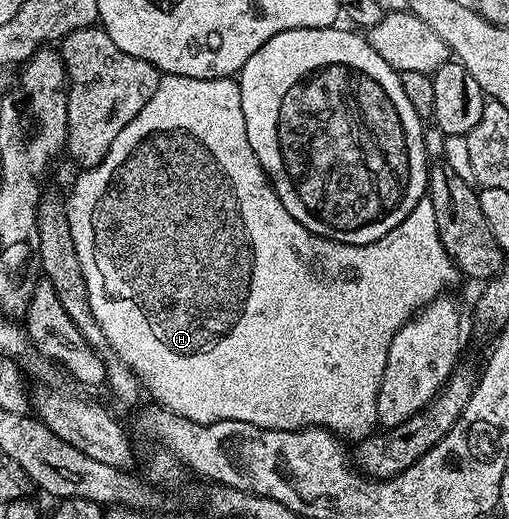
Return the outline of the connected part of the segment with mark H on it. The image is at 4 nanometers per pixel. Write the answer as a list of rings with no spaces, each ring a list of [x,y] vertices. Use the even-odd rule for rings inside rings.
[[[163,75],[157,85],[157,93],[153,93],[153,97],[149,97],[145,109],[141,109],[141,113],[137,113],[137,117],[133,117],[133,121],[129,121],[129,125],[125,125],[125,129],[121,129],[121,133],[117,133],[117,137],[113,137],[113,145],[109,145],[109,153],[105,153],[105,157],[96,167],[88,167],[78,173],[80,175],[76,177],[75,184],[71,187],[71,196],[68,194],[65,202],[67,204],[67,216],[69,217],[69,229],[73,233],[73,245],[77,245],[77,257],[81,261],[81,273],[85,277],[85,285],[89,285],[89,309],[93,309],[93,317],[97,317],[97,325],[101,325],[101,333],[105,333],[108,348],[115,351],[117,357],[121,361],[125,361],[125,365],[129,365],[129,369],[138,377],[140,384],[145,388],[146,394],[148,391],[155,398],[152,400],[158,406],[169,409],[189,421],[205,424],[216,423],[217,421],[249,421],[249,425],[257,425],[274,431],[302,431],[304,427],[323,427],[327,431],[332,431],[334,435],[338,435],[344,441],[352,441],[351,439],[360,441],[376,433],[379,427],[377,393],[381,389],[381,377],[385,373],[387,354],[393,337],[417,312],[423,310],[434,299],[440,298],[446,292],[443,290],[454,281],[455,275],[457,276],[456,265],[450,259],[450,255],[446,252],[441,237],[438,235],[436,214],[433,211],[431,199],[424,197],[421,201],[417,201],[417,205],[411,210],[409,217],[405,217],[405,221],[401,221],[401,225],[397,225],[392,231],[385,233],[385,237],[381,237],[372,243],[365,245],[334,243],[332,239],[322,239],[320,235],[313,234],[293,218],[289,209],[285,209],[285,205],[281,205],[281,197],[277,197],[274,187],[271,186],[266,173],[261,169],[261,165],[253,153],[253,145],[249,145],[249,133],[245,133],[245,113],[241,113],[239,85],[231,77],[226,79],[198,79],[184,75]],[[334,259],[335,267],[327,267]]]

